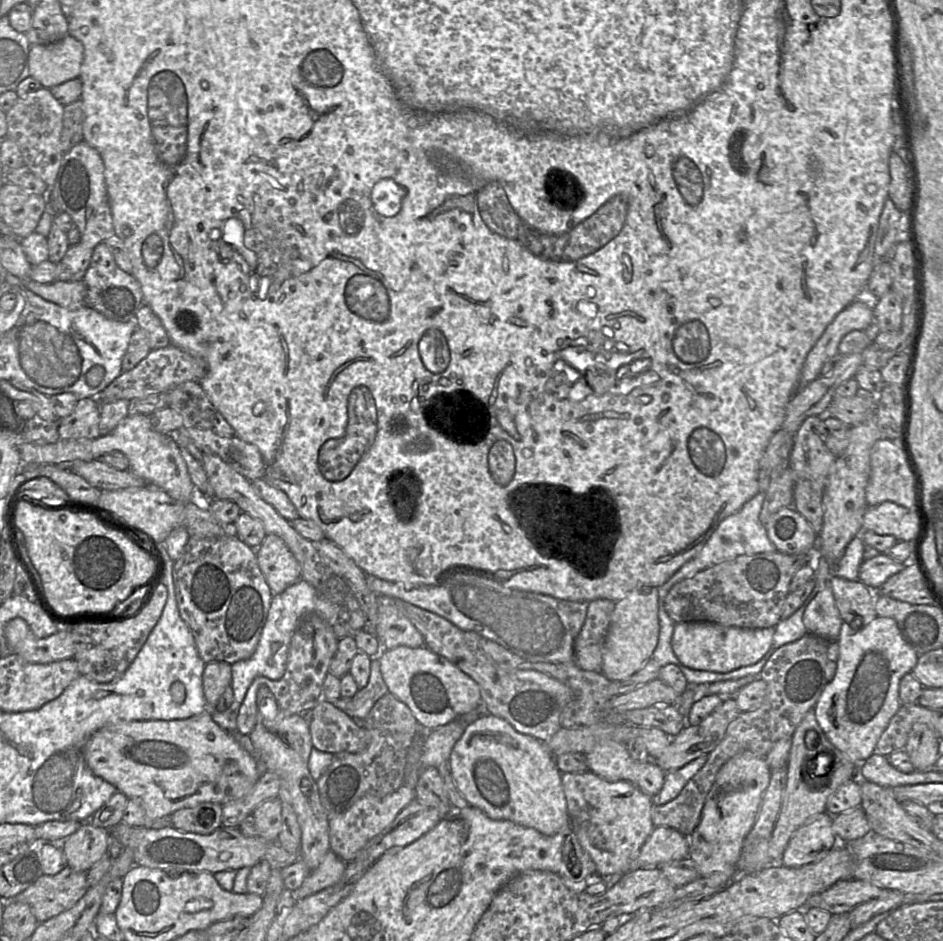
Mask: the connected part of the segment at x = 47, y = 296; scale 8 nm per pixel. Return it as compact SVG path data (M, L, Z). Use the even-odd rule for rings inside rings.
M28 277L23 279L22 283L45 300L69 310L77 310L86 306L86 286L83 280L54 281L50 284L40 284Z

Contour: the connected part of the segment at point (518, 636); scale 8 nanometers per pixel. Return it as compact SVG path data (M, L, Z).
M366 575L369 588L378 596L397 598L424 610L433 612L456 627L474 631L481 637L494 641L530 662L574 663L574 643L585 622L588 603L557 599L535 592L505 587L492 578L481 575L458 575L446 578L439 584L408 589L402 583L391 582L372 575Z

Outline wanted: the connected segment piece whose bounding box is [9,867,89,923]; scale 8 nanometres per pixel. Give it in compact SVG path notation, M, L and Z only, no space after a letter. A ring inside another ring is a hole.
M65 867L56 875L42 875L9 901L28 904L42 923L73 908L88 889L87 872Z

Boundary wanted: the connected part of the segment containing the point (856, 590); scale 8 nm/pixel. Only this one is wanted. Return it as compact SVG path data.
M832 576L830 586L843 622L851 623L854 619L861 619L865 623L877 616L875 590L861 581Z

